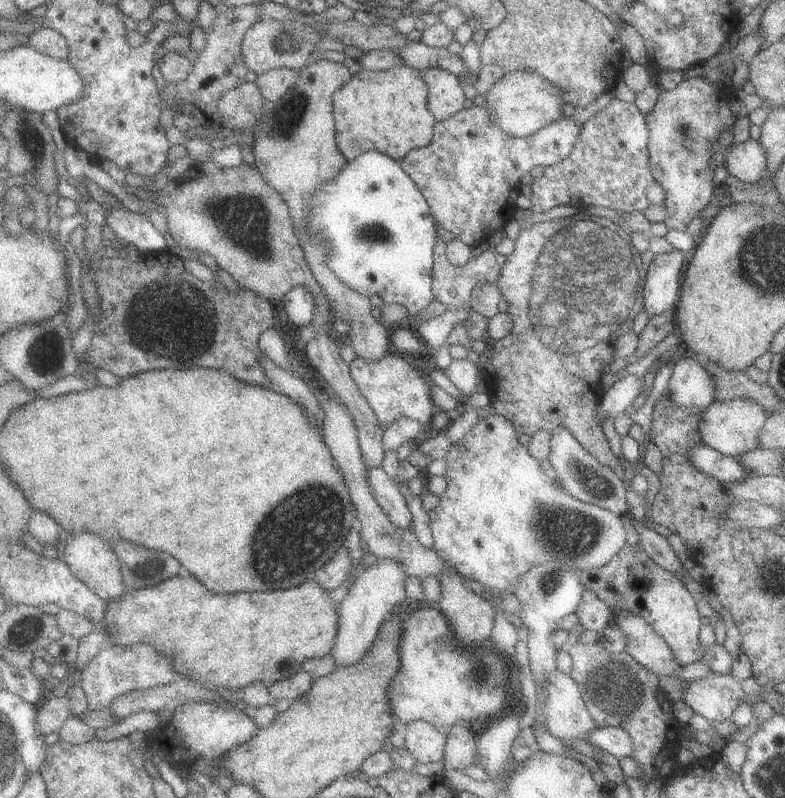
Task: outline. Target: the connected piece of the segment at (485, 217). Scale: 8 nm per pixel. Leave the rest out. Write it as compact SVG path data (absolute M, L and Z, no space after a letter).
M485 105L465 108L449 120L437 121L431 144L413 150L401 161L403 170L415 180L430 203L436 226L453 233L456 239L469 246L479 245L494 232L505 228L518 209L515 202L521 195L521 178L536 166L547 169L571 157L579 142L579 130L582 126L573 118L563 117L536 134L519 137L503 132L503 128L493 122L493 116L495 114L491 114L491 110Z

